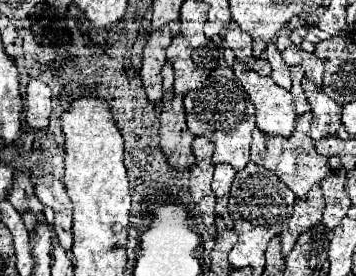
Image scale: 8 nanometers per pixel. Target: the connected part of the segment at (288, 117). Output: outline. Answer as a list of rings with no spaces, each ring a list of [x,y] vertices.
[[[237,62],[241,68],[239,82],[251,98],[257,114],[257,128],[269,136],[289,138],[295,132],[295,104],[289,90],[277,86],[269,76],[259,76],[247,66]]]

